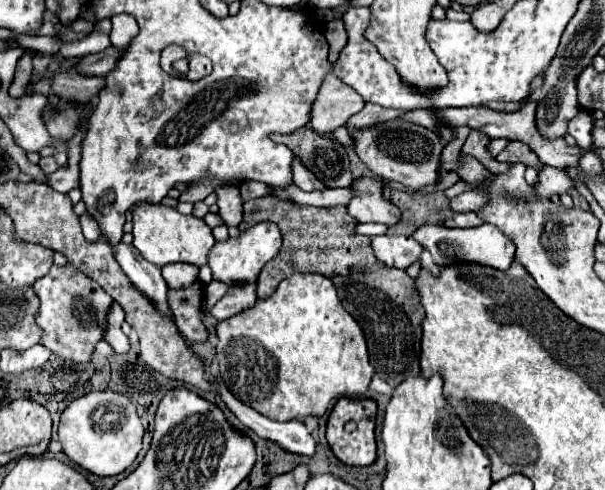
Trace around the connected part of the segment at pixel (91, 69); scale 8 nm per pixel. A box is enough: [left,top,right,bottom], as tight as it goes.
[77,45,123,77]

